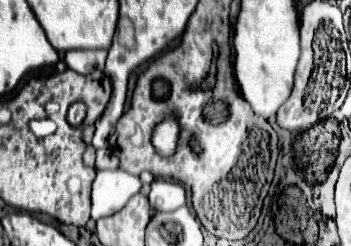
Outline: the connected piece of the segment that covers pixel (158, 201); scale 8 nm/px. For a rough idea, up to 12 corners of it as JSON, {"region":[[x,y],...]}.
{"region":[[152,182],[148,200],[156,212],[188,206],[184,186]]}

